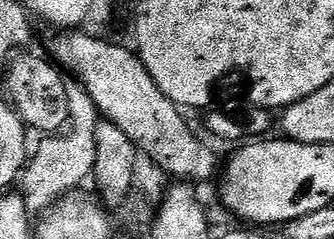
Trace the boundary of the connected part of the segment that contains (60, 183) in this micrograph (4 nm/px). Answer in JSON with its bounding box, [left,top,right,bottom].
[19,83,99,213]

